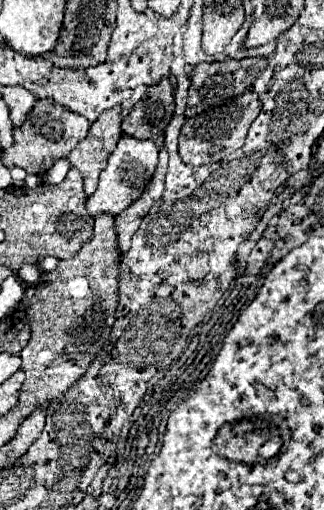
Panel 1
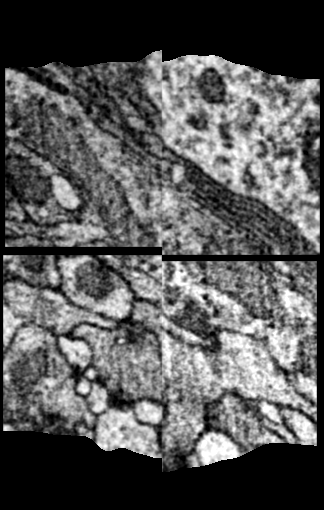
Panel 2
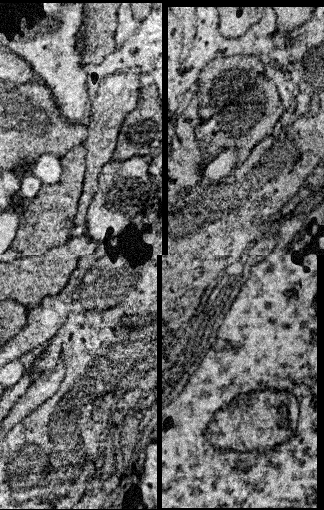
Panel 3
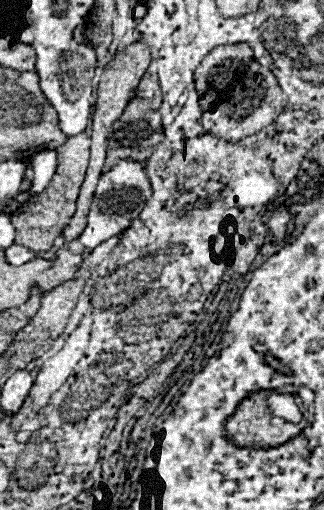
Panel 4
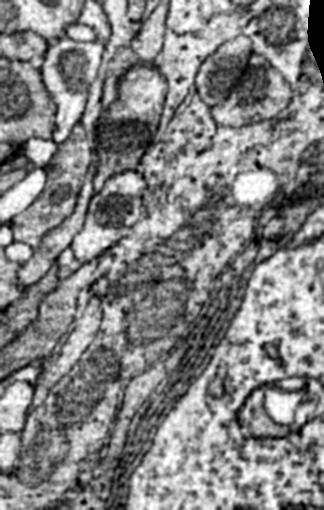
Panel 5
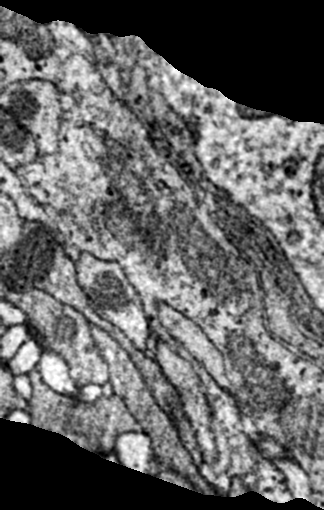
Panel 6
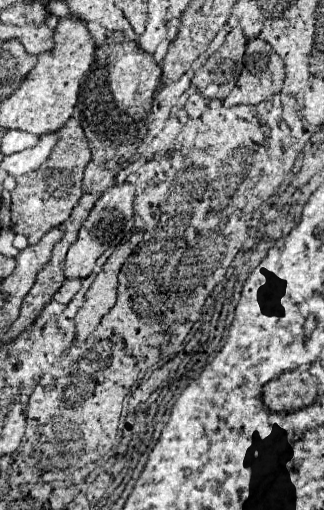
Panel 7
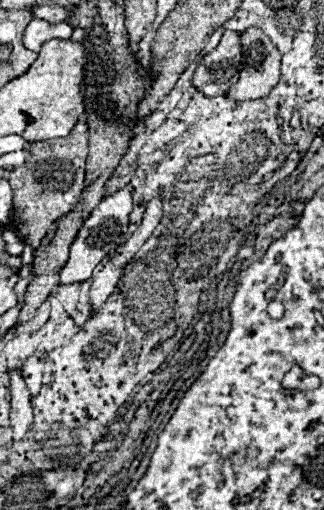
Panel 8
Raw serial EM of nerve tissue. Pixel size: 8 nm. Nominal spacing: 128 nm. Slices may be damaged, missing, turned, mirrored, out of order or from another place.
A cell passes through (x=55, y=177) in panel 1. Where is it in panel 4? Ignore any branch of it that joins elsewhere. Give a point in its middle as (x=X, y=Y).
(x=43, y=164)

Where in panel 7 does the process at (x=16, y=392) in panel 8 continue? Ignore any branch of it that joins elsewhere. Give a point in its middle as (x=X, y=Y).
(x=8, y=442)

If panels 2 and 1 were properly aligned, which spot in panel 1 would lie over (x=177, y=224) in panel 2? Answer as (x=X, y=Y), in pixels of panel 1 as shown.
(x=196, y=274)

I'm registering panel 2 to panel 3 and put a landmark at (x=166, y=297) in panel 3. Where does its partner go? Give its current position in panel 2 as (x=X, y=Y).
(x=203, y=247)

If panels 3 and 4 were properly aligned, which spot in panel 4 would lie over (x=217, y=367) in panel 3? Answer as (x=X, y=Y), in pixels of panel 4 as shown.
(x=224, y=370)

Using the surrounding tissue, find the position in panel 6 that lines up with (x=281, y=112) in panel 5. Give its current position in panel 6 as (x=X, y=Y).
(x=68, y=94)

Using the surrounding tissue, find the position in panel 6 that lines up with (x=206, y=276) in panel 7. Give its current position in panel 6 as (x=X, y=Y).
(x=197, y=221)

